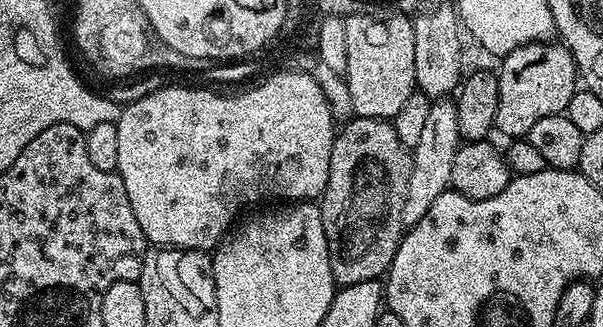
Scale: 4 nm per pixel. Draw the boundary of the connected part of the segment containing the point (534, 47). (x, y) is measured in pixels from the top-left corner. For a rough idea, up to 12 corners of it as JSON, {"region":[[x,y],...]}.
{"region":[[560,42],[500,57],[495,128],[528,137],[579,88]]}

